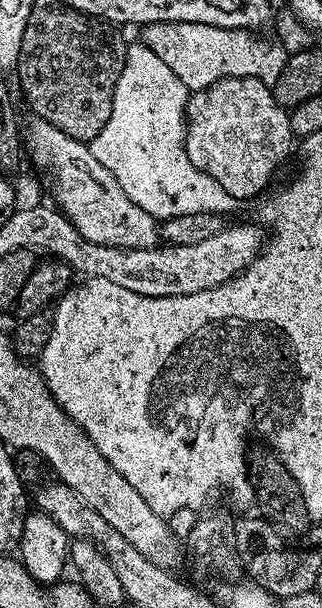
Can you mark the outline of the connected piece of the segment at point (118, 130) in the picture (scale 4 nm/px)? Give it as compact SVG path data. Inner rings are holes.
M134 40L127 45L126 63L112 100L112 116L108 124L100 128L100 136L88 145L92 156L96 156L96 160L116 176L120 188L128 192L128 200L140 204L155 220L198 212L226 216L236 206L231 194L188 160L182 81L141 41Z

